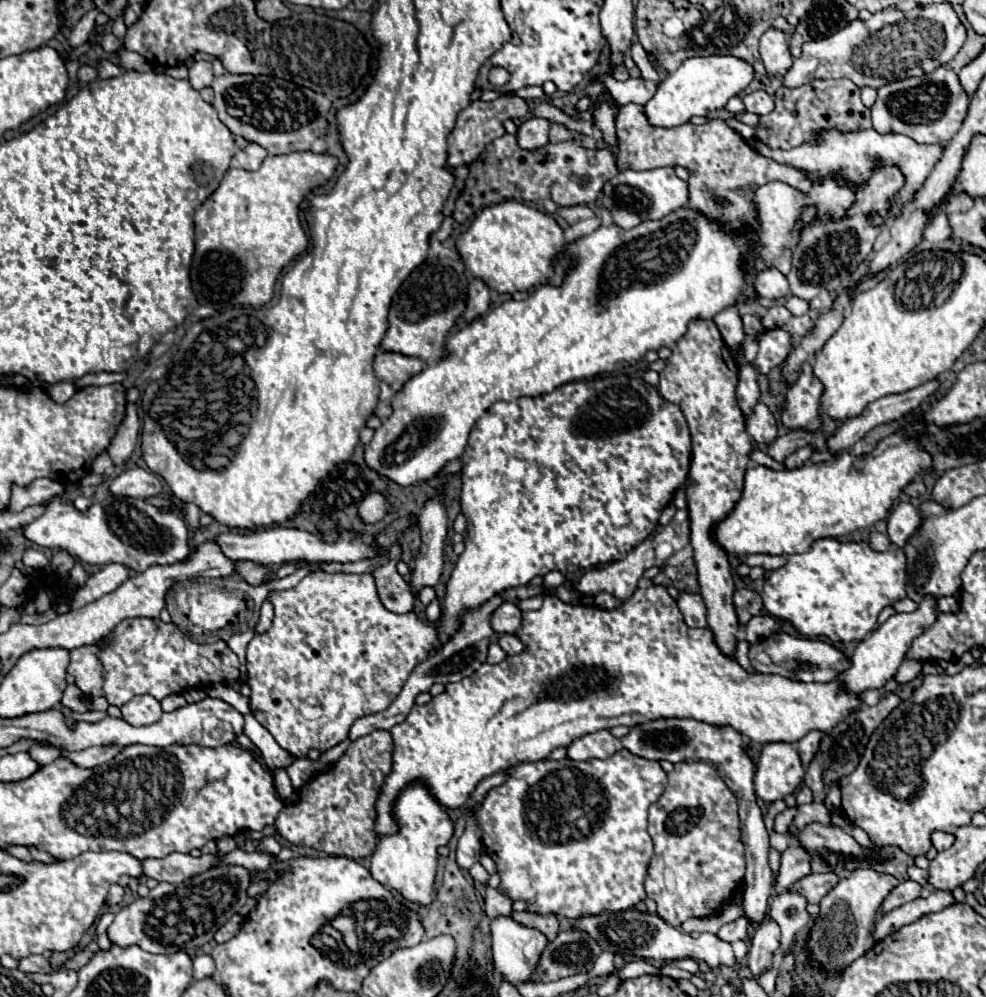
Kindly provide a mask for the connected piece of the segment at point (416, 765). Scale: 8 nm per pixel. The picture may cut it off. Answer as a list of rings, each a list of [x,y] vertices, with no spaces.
[[[663,586],[637,588],[633,592],[633,596],[627,598],[615,612],[599,610],[599,608],[585,608],[585,606],[571,606],[571,604],[561,602],[557,596],[547,596],[539,610],[523,612],[523,626],[519,628],[517,636],[519,636],[519,640],[525,642],[527,652],[517,654],[517,656],[507,656],[501,664],[495,664],[495,666],[483,664],[475,674],[463,678],[461,682],[447,684],[443,694],[433,696],[431,702],[425,704],[425,706],[415,704],[411,708],[411,714],[405,718],[405,722],[401,722],[399,726],[391,728],[393,742],[395,742],[395,754],[393,754],[393,768],[387,774],[387,778],[385,778],[385,782],[383,782],[381,790],[379,790],[379,798],[375,802],[375,810],[377,810],[375,834],[377,836],[389,836],[389,834],[397,834],[399,832],[399,824],[397,824],[395,814],[393,814],[393,804],[399,798],[401,790],[405,790],[413,782],[421,782],[423,786],[427,786],[429,792],[433,794],[433,798],[443,808],[447,808],[447,810],[461,808],[471,798],[475,786],[481,780],[485,780],[487,776],[493,776],[499,770],[507,770],[507,768],[517,766],[521,762],[545,760],[547,754],[553,748],[569,746],[575,738],[579,738],[583,734],[591,734],[591,732],[605,730],[605,728],[609,730],[609,728],[619,726],[619,724],[637,726],[637,724],[645,724],[645,722],[659,720],[659,718],[693,718],[693,720],[707,722],[707,724],[713,724],[713,726],[733,726],[737,732],[745,734],[747,738],[751,738],[753,742],[759,742],[759,744],[769,744],[769,742],[789,742],[791,744],[791,742],[797,742],[799,738],[803,738],[809,730],[825,732],[825,730],[837,726],[841,720],[845,720],[851,714],[851,710],[861,706],[859,696],[843,692],[839,680],[833,680],[833,682],[827,682],[827,684],[813,684],[813,682],[805,684],[805,682],[795,682],[795,680],[789,680],[789,678],[783,678],[783,676],[765,676],[765,674],[759,674],[759,672],[747,674],[735,660],[731,660],[731,658],[727,658],[727,656],[723,656],[719,652],[719,648],[713,642],[713,634],[711,634],[709,628],[695,630],[695,628],[689,628],[683,622],[683,614],[677,608],[677,602],[669,596],[669,592]]]

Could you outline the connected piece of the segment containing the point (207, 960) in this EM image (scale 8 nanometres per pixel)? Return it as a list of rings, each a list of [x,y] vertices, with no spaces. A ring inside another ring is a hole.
[[[197,956],[193,960],[193,978],[195,980],[211,978],[213,974],[215,974],[215,962],[211,956]]]

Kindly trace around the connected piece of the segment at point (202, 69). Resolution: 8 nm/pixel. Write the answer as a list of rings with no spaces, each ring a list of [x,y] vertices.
[[[199,60],[189,68],[189,82],[195,90],[201,90],[205,86],[211,86],[213,82],[213,70],[211,70],[211,62],[207,60]]]

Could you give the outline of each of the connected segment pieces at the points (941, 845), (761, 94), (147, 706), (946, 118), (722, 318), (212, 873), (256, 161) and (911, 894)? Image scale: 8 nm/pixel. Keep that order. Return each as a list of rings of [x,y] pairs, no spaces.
[[[935,832],[931,836],[931,840],[933,840],[933,846],[937,848],[937,852],[943,852],[943,850],[947,850],[947,848],[953,846],[955,836],[953,834],[947,834],[947,832]]]
[[[757,90],[757,92],[747,94],[743,98],[743,102],[745,102],[745,110],[753,112],[757,116],[765,116],[773,110],[773,98],[765,90]]]
[[[149,694],[135,696],[133,700],[121,706],[121,712],[123,712],[123,720],[129,722],[131,726],[149,726],[163,716],[161,704]]]
[[[941,66],[933,74],[881,86],[877,102],[871,108],[873,128],[881,134],[905,134],[919,144],[939,144],[959,132],[967,116],[967,106],[969,98],[959,86],[957,74]]]
[[[737,304],[727,306],[725,310],[721,310],[713,318],[713,322],[719,326],[719,332],[721,332],[725,344],[729,348],[737,348],[741,344],[741,340],[743,340],[745,334],[743,334],[743,324],[741,324],[741,316],[739,316]]]
[[[221,864],[217,868],[211,868],[187,882],[181,884],[157,884],[149,892],[147,898],[137,898],[133,904],[125,906],[121,912],[117,912],[113,924],[107,928],[107,936],[111,944],[119,948],[129,948],[129,946],[139,946],[151,954],[171,954],[179,950],[195,950],[201,944],[207,944],[213,940],[215,932],[245,904],[247,900],[247,888],[251,886],[251,872],[243,866],[231,866],[231,864]]]
[[[251,144],[245,150],[239,150],[235,154],[235,162],[237,166],[245,168],[245,170],[259,170],[259,166],[263,164],[263,160],[267,158],[267,150],[263,150],[259,144]]]
[[[913,880],[899,882],[891,890],[891,894],[885,898],[885,902],[881,906],[881,912],[891,912],[891,910],[895,910],[895,908],[899,908],[899,906],[903,906],[903,904],[919,898],[919,894],[921,894],[921,884],[917,884]]]

